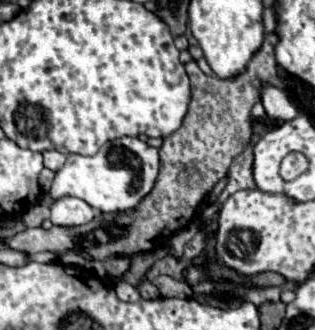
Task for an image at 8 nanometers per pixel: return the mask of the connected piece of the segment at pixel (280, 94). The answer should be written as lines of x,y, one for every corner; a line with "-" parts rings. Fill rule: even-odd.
266,84
266,88
262,88
262,104
264,104
268,118
274,124
292,120
296,116
296,106
290,102
286,92
272,84

